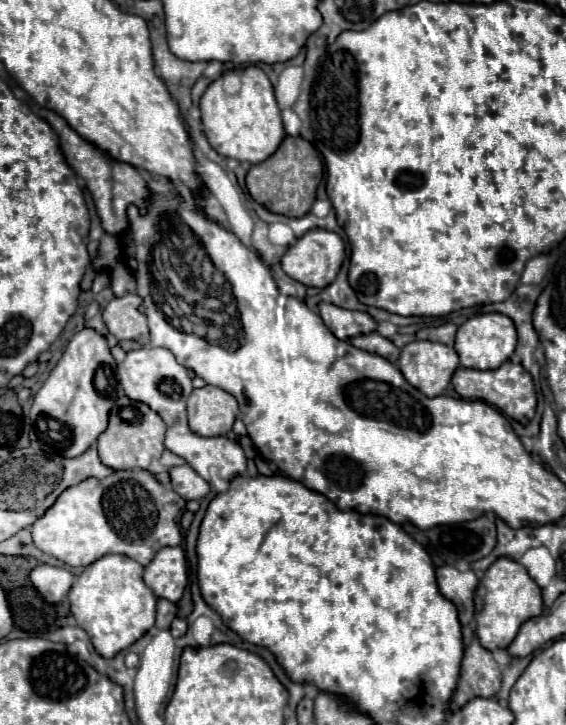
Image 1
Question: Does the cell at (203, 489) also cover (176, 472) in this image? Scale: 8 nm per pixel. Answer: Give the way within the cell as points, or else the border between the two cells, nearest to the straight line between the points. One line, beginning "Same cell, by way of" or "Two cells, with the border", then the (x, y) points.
Same cell, by way of (197, 491), (187, 483)

